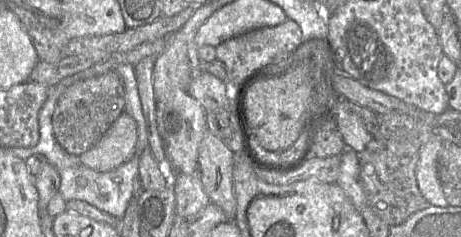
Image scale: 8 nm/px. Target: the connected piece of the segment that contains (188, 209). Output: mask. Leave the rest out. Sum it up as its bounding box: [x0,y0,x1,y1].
[168,171,210,218]

